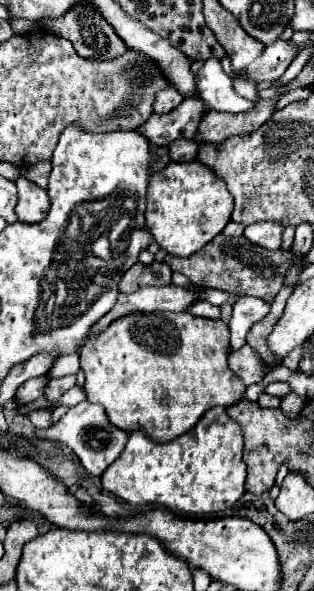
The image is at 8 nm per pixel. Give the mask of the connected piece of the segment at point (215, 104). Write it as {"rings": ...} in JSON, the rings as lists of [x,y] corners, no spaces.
{"rings":[[[209,58],[203,68],[197,72],[197,98],[201,98],[211,110],[219,112],[245,112],[255,106],[255,102],[249,102],[241,98],[233,90],[233,80],[223,72],[221,62],[217,58]]]}

